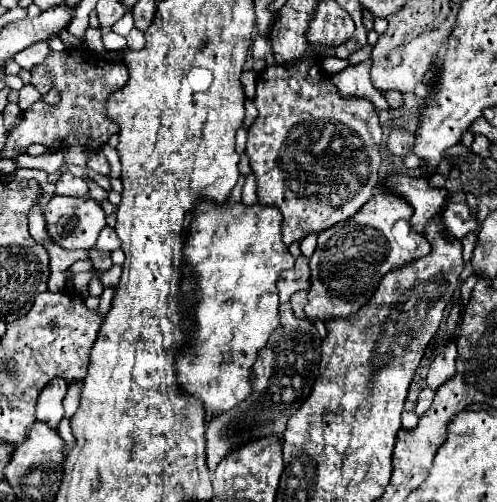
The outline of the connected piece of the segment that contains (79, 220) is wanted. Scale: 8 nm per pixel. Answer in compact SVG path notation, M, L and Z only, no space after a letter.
M52 196L44 208L52 242L68 250L90 250L100 234L100 206L92 200Z

